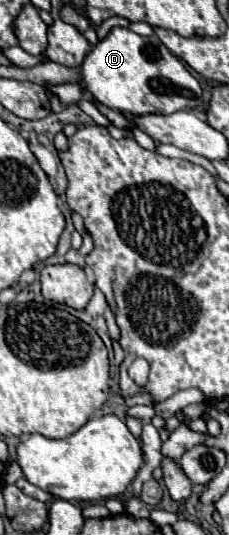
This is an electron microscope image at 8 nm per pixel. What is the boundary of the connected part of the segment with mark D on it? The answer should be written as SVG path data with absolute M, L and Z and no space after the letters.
M113 27L83 59L81 77L87 91L105 107L123 113L175 113L203 105L199 81L155 37L139 37L131 29Z

